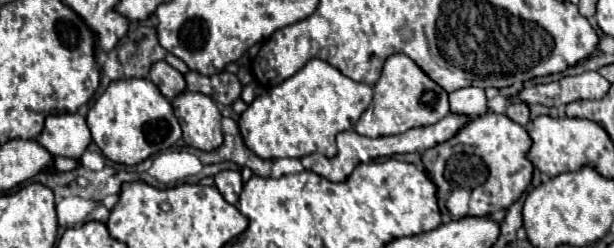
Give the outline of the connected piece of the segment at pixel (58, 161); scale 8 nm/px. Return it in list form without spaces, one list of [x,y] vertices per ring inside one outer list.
[[[57,156],[57,158],[55,158],[55,170],[57,170],[57,172],[75,170],[77,166],[79,166],[79,160],[75,160],[75,158],[63,158],[63,156]]]

